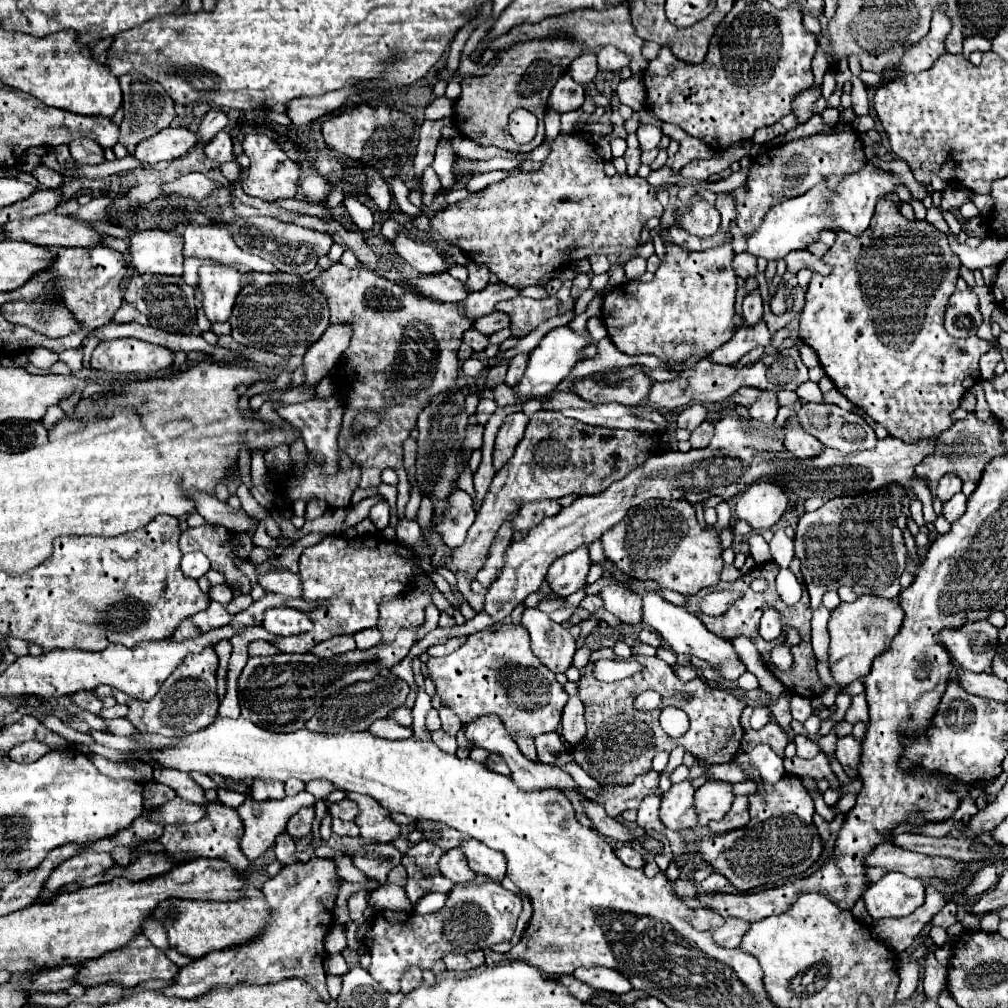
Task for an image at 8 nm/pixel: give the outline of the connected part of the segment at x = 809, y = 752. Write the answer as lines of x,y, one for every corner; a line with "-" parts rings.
798,734
798,736
794,736
794,744
796,744
796,748
798,748
798,756
800,758
814,758
816,754
820,754
822,748
818,746
818,742
814,742
812,738
808,738
808,736
802,736
802,734

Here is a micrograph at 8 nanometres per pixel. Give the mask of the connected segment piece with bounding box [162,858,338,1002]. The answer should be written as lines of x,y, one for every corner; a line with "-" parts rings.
312,858
306,864
298,862
298,866
294,866
294,870
282,868
280,874
270,878
262,888
264,898
266,898
268,908
270,908
270,920
260,930
260,934
244,944
216,950
216,952
210,952
210,954
190,962
176,976
176,984
172,988
164,988
162,992
166,996
178,996
178,998
192,1000
194,996
202,996
204,992
208,992
212,986
232,986
234,982
244,982
244,980
264,984
264,982
274,982
274,980
298,976
300,980
306,980
318,992
322,1002
330,1002
330,994
328,994
326,982
324,982
324,976
326,976
326,972
324,972
324,956
326,956
324,938
330,930
332,910
334,910
334,902
338,896
338,890
332,886
334,878
338,878
338,874
336,874
334,862
330,858

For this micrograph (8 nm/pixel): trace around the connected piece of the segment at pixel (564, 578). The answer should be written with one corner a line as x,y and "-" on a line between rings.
578,546
576,550
560,556
548,568
548,584
558,596
570,596
572,592
586,586
586,576
590,570
590,552
588,546

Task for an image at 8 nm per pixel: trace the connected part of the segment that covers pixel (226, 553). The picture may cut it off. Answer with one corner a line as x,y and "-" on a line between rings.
204,524
198,528
188,528
180,534
180,550
182,552
202,552
210,564
212,570
220,572
230,588
238,584
238,590
242,594
250,594
252,586
248,586
248,576
236,566
232,560
234,546
230,538
230,530
226,526
218,524

